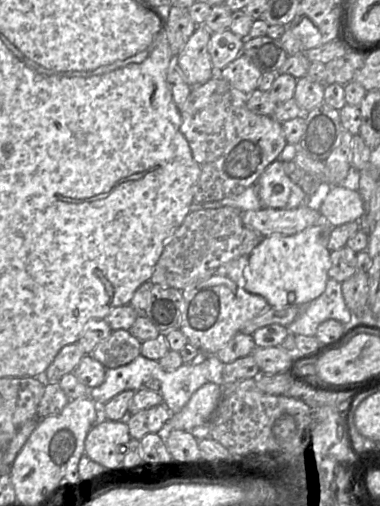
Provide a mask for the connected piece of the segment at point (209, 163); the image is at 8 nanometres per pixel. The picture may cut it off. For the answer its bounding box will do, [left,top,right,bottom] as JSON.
[180,74,287,202]

